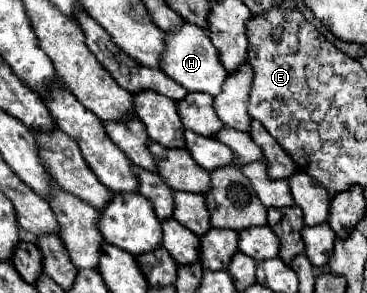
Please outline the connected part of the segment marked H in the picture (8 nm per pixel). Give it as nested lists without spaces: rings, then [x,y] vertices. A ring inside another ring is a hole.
[[[183,22],[177,30],[165,32],[165,46],[161,52],[161,70],[185,86],[189,92],[207,92],[211,96],[217,96],[221,92],[221,86],[227,78],[227,70],[219,62],[217,50],[209,40],[209,34],[205,28],[199,28],[191,22]]]

